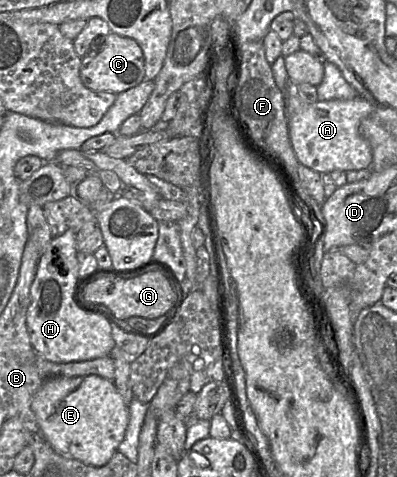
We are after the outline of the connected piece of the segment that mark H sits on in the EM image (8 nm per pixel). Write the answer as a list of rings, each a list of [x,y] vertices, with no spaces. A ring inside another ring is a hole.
[[[67,230],[61,236],[52,238],[47,249],[39,257],[35,278],[30,289],[26,325],[32,347],[45,359],[55,363],[86,361],[109,356],[116,345],[112,336],[111,323],[102,315],[84,312],[72,300],[74,284],[79,277],[76,248],[78,231]]]

